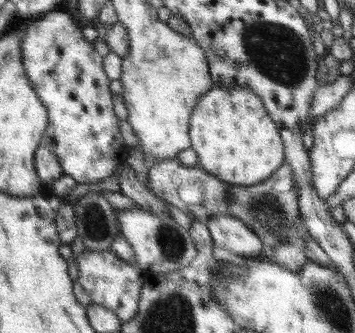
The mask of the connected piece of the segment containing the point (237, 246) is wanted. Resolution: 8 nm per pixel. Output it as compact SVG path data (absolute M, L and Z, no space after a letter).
M230 214L212 217L205 224L215 246L245 257L258 256L262 252L260 238L244 222Z

